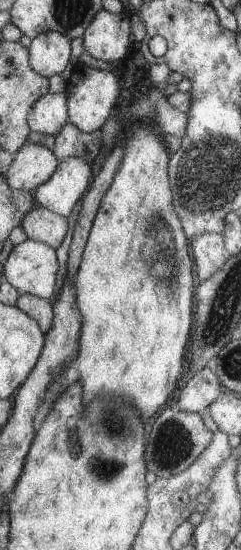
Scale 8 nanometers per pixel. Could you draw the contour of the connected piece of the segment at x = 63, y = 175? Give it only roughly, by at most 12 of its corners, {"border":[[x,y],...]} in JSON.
{"border":[[61,161],[35,191],[38,205],[69,218],[85,194],[91,166]]}

